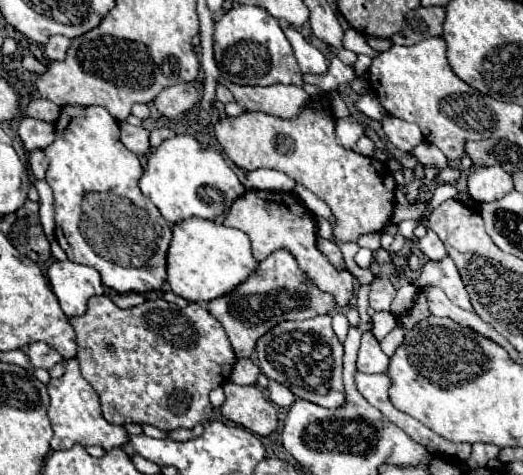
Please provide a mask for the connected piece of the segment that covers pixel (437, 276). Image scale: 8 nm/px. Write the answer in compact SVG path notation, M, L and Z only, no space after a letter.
M444 258L444 262L426 262L422 272L418 274L418 278L412 282L416 286L422 286L422 284L432 284L432 286L438 286L446 292L446 296L460 308L464 310L472 310L472 304L470 304L470 298L468 298L468 292L462 284L462 278L452 262L452 258Z

